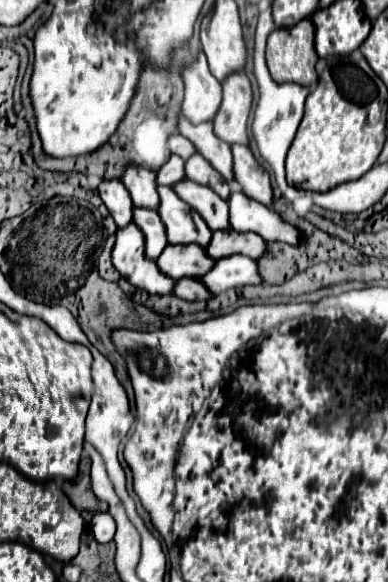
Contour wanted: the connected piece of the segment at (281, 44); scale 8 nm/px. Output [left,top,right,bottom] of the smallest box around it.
[265,19,317,87]

